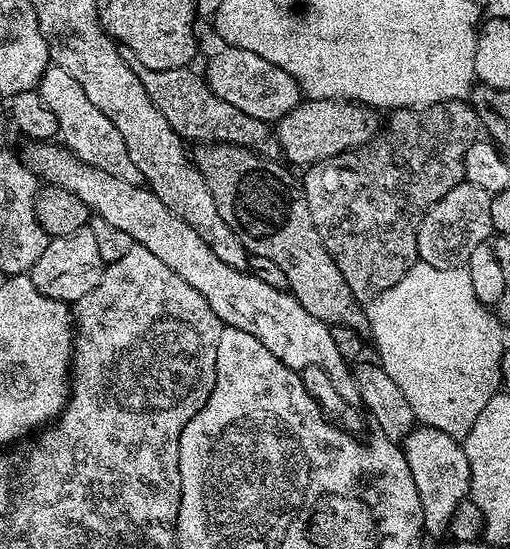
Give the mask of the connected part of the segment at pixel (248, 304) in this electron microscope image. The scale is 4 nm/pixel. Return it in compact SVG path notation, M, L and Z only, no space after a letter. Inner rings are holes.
M36 142L31 146L24 158L41 181L79 196L91 213L108 220L108 224L120 228L120 232L128 232L135 244L148 248L148 252L152 252L160 264L168 264L168 268L172 268L180 280L188 280L188 284L192 284L192 288L196 288L196 292L208 300L212 312L216 312L223 324L256 336L256 340L260 340L260 344L264 344L264 348L268 348L268 352L272 352L272 356L279 358L288 368L299 372L319 370L322 373L323 395L320 401L323 407L333 411L344 409L346 402L350 406L359 405L351 367L336 348L330 327L312 316L312 312L304 312L289 289L277 290L272 283L257 278L251 272L229 267L149 187L120 180L84 163L59 143Z

